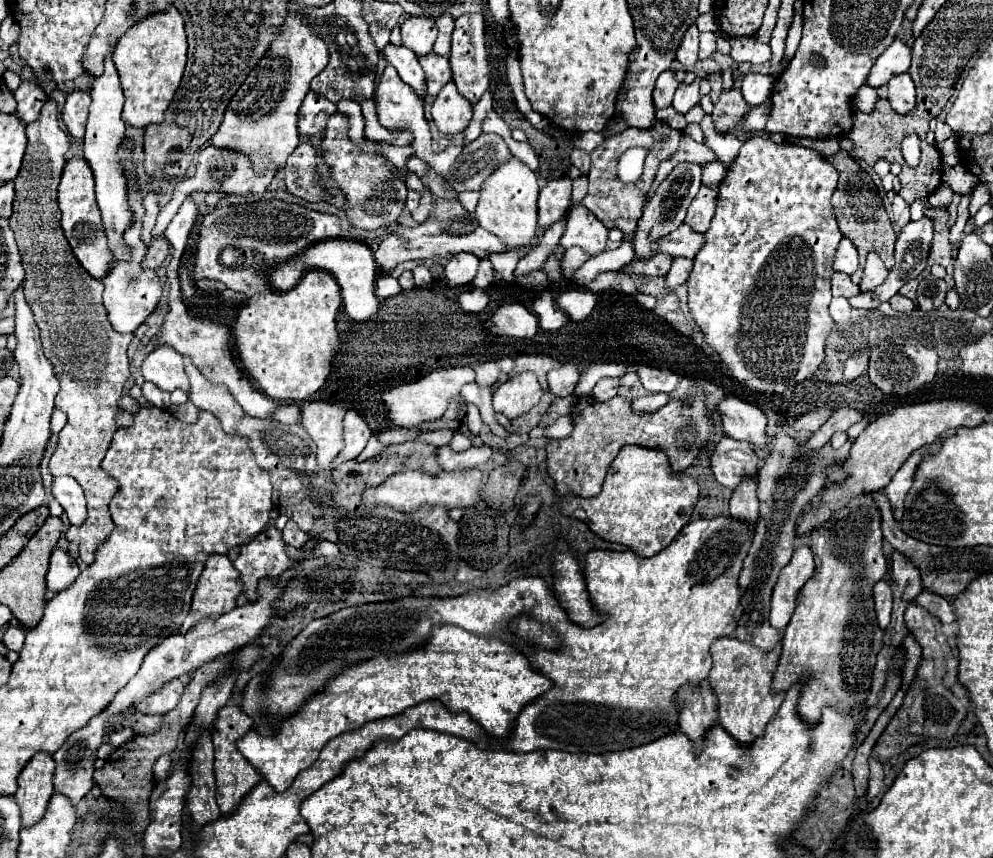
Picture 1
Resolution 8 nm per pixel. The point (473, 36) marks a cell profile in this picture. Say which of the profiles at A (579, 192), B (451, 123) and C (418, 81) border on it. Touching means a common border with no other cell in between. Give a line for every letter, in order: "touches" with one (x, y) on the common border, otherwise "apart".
A: apart
B: touches (460, 92)
C: apart

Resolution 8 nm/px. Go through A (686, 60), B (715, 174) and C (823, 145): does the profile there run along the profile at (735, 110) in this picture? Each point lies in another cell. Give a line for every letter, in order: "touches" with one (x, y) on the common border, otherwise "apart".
A: apart
B: apart
C: apart

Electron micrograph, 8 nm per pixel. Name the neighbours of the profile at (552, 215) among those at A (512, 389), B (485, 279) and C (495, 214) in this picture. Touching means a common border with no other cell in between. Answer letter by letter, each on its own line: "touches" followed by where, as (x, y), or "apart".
A: apart
B: apart
C: touches (537, 208)

